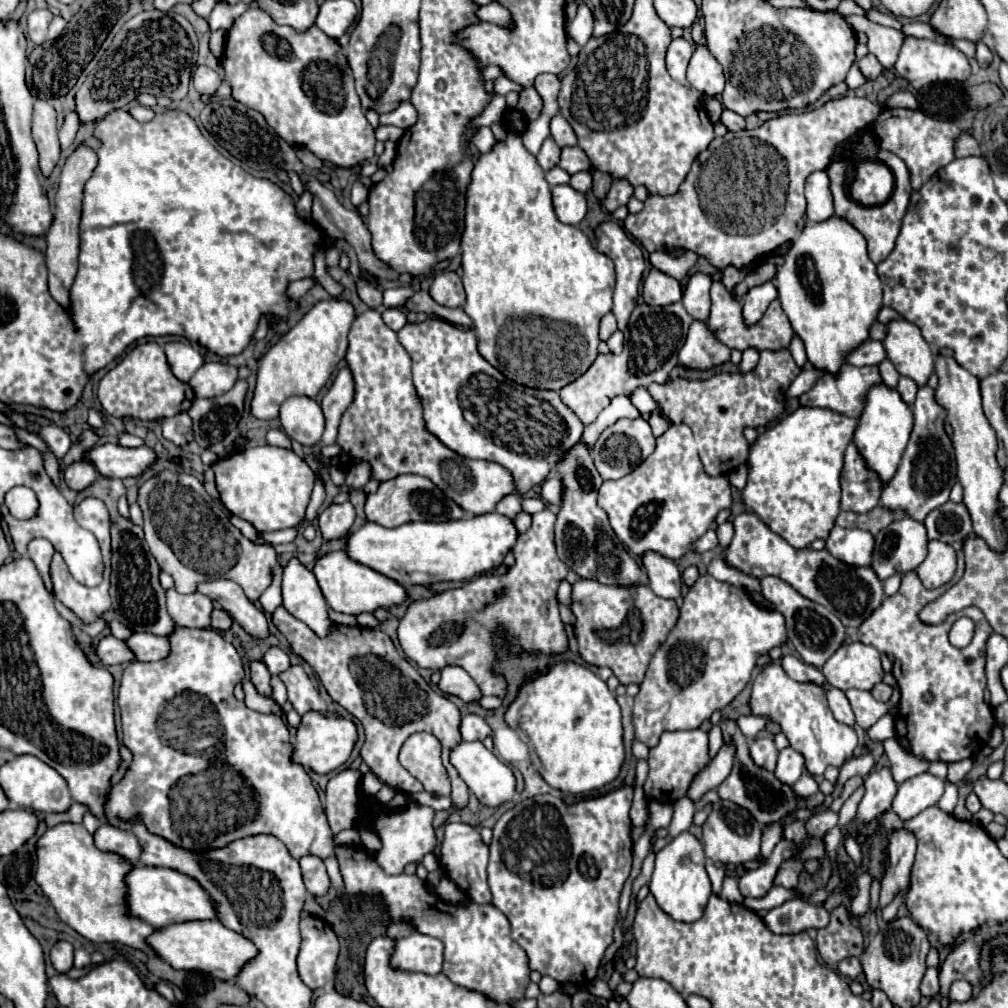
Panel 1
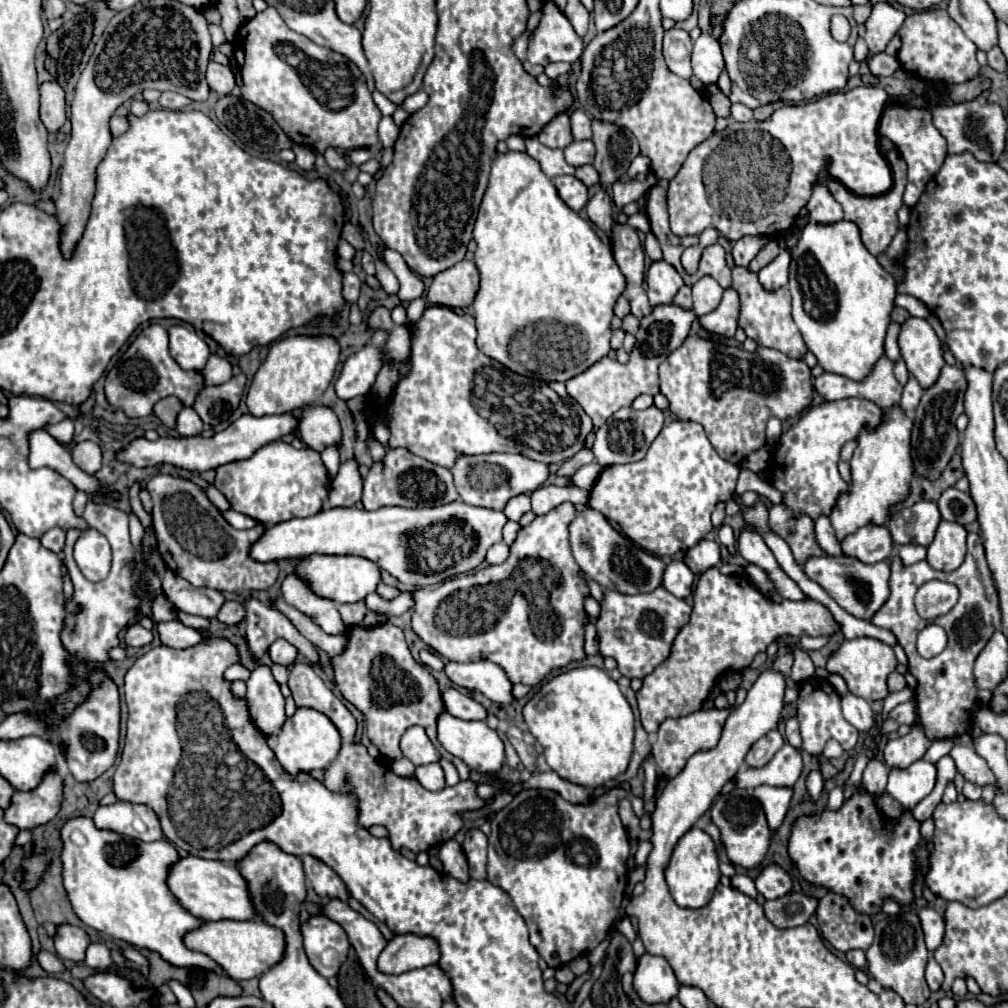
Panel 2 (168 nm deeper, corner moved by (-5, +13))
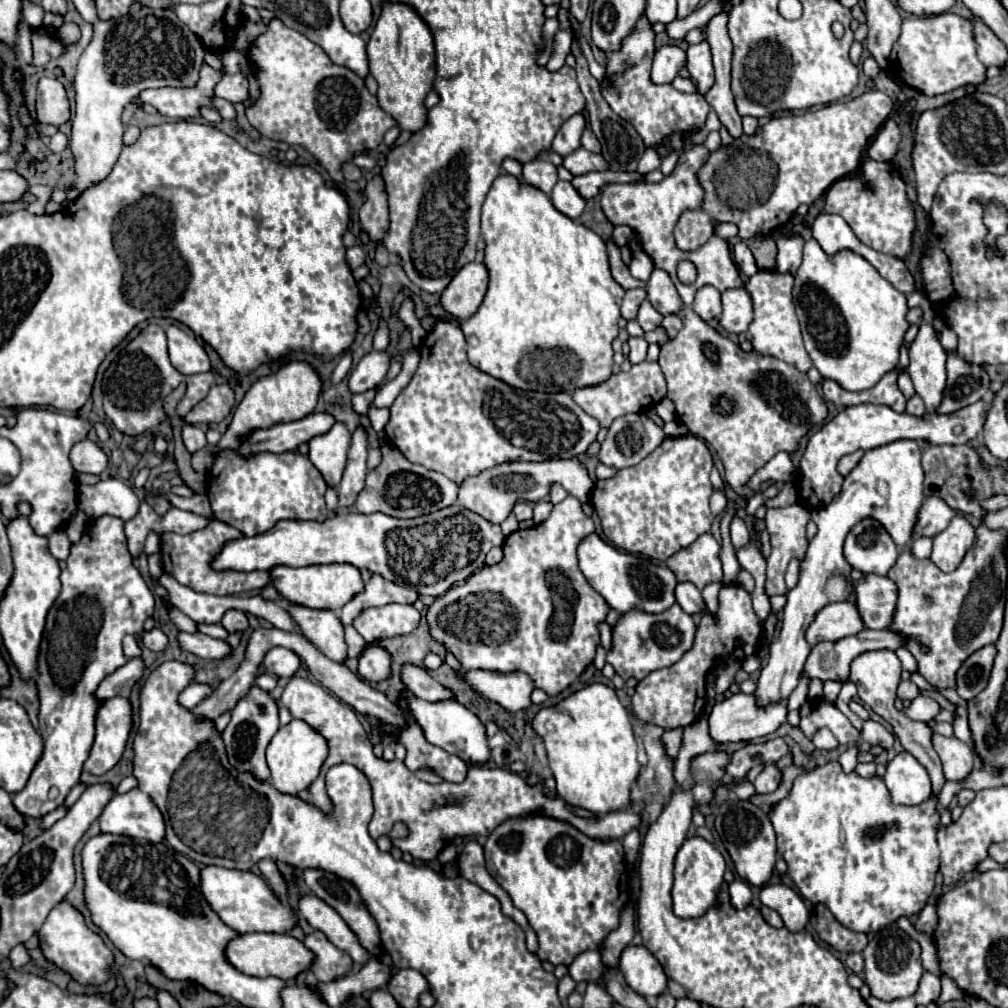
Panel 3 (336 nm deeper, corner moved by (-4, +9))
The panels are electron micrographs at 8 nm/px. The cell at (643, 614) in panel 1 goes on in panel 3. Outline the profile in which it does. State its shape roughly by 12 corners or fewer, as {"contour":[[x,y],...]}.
{"contour":[[628,611],[612,629],[606,661],[622,679],[682,659],[694,619]]}

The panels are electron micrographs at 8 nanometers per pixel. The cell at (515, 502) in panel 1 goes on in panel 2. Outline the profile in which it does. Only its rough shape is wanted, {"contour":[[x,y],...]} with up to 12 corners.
{"contour":[[529,495],[511,497],[505,505],[505,515],[519,521],[531,511]]}

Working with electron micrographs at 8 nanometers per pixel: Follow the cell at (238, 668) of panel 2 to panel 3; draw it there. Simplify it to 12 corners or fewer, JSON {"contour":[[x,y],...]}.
{"contour":[[192,683],[178,695],[178,705],[192,709],[212,687]]}

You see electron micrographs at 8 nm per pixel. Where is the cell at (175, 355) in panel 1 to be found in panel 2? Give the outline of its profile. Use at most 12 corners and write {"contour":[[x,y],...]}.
{"contour":[[183,325],[169,327],[169,353],[183,369],[201,371],[207,343]]}

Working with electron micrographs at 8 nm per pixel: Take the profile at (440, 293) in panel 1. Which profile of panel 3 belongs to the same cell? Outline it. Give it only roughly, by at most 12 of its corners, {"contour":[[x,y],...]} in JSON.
{"contour":[[484,263],[464,265],[442,307],[470,319],[488,289]]}

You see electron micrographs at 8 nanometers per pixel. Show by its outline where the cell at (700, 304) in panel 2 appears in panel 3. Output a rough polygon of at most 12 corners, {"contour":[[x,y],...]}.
{"contour":[[706,285],[692,303],[704,319],[716,319],[722,313],[720,291]]}

